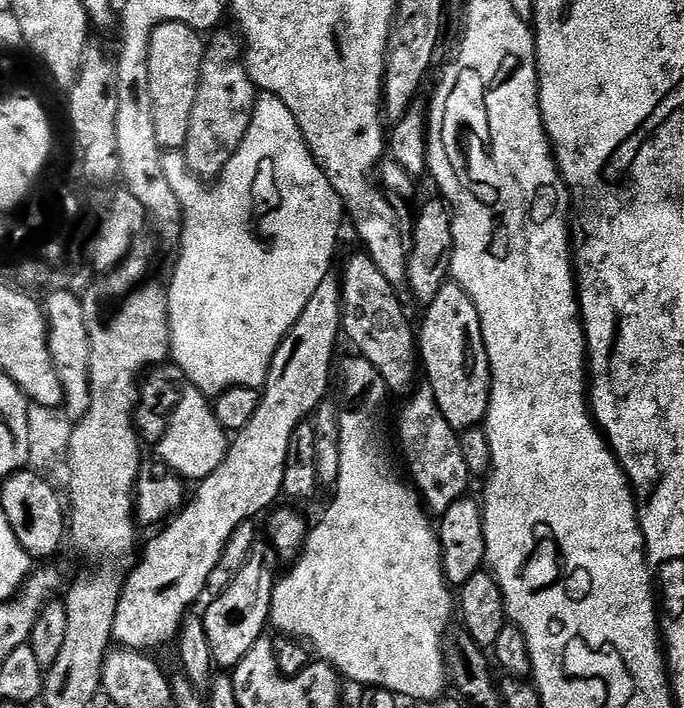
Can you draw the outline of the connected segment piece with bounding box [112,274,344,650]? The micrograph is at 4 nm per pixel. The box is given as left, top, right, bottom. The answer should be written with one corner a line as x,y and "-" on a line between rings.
330,274
322,278
318,290
314,290
310,302
306,302
302,318
294,322
294,326
278,346
260,392
258,410
254,410
254,418
246,422
243,430
231,437
222,466
218,466
218,470
214,470
214,474
210,474
205,480
199,481
195,485
196,497
193,500
191,497
184,507
157,531
161,532
145,548
143,545
134,567
125,579
118,610
114,614
112,638
119,647
152,650
148,648
171,645
180,634
180,624
185,616
189,615
191,608
188,607
204,596
206,578
210,578
210,570
214,570
214,566
218,564
218,558
222,556
230,534
234,534
234,530
242,526
242,522
255,521
259,512
267,513
277,503
275,500
281,499
282,474
286,474
286,450
290,450
290,434
294,434
298,425
305,423
329,395
328,383
334,380
332,359
336,356
336,343
342,340
343,322
342,280
339,275

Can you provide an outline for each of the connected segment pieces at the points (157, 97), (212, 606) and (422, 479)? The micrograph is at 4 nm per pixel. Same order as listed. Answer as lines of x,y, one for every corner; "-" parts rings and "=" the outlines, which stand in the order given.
171,20
154,30
149,46
150,95
154,108
155,137
163,150
183,149
186,134
190,134
190,114
194,114
194,98
198,98
200,67
204,61
205,37
195,32
191,23
=
260,550
253,551
252,557
238,570
238,578
218,594
218,598
208,600
208,609
202,612
206,626
206,639
210,644
213,665
220,670
231,670
246,658
250,646
265,635
272,615
272,590
274,575
266,557
=
426,382
421,383
405,400
408,401
400,412
400,448
408,463
407,475
425,509
439,518
450,510
450,506
454,506
454,502
469,495
470,477
466,461
462,458
460,436
450,422
446,422
442,410
438,410
438,398
434,398
434,390

